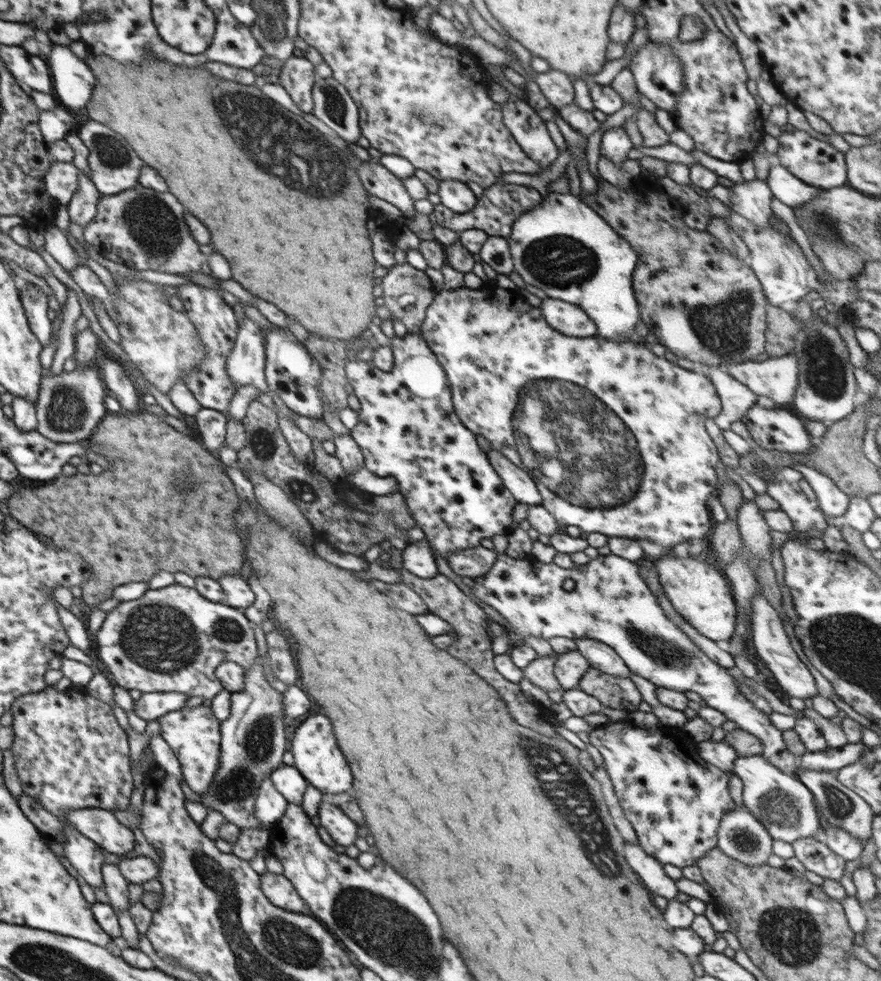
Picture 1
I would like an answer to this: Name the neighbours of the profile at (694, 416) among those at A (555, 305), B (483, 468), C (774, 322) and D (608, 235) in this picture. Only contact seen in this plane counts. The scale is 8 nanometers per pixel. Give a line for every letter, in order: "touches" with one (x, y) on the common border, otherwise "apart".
A: touches (559, 331)
B: touches (448, 384)
C: apart
D: touches (619, 343)

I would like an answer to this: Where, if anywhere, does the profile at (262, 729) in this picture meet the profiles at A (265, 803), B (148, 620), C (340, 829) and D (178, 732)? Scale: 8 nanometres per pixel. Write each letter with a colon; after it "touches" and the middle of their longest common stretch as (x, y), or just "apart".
A: touches (254, 803)
B: touches (253, 663)
C: apart
D: touches (215, 774)

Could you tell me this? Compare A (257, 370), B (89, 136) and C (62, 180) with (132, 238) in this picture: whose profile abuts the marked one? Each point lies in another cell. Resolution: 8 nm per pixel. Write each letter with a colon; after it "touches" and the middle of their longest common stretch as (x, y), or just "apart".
A: apart
B: touches (121, 191)
C: apart

